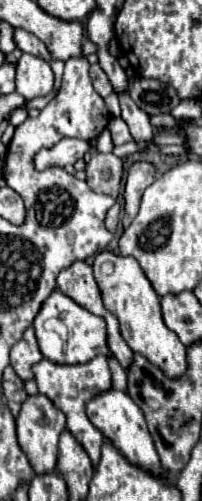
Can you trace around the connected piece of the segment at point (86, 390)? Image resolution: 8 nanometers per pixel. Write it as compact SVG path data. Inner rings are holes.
M95 356L91 362L77 364L77 366L59 366L59 364L53 364L43 358L39 364L33 366L33 372L35 372L35 382L39 386L39 392L45 394L61 412L65 412L67 430L83 446L83 450L91 458L93 466L97 468L105 436L89 422L89 418L85 414L85 402L89 402L89 398L93 398L93 394L101 394L101 390L111 388L111 372L109 372L109 364L107 364L107 356Z

